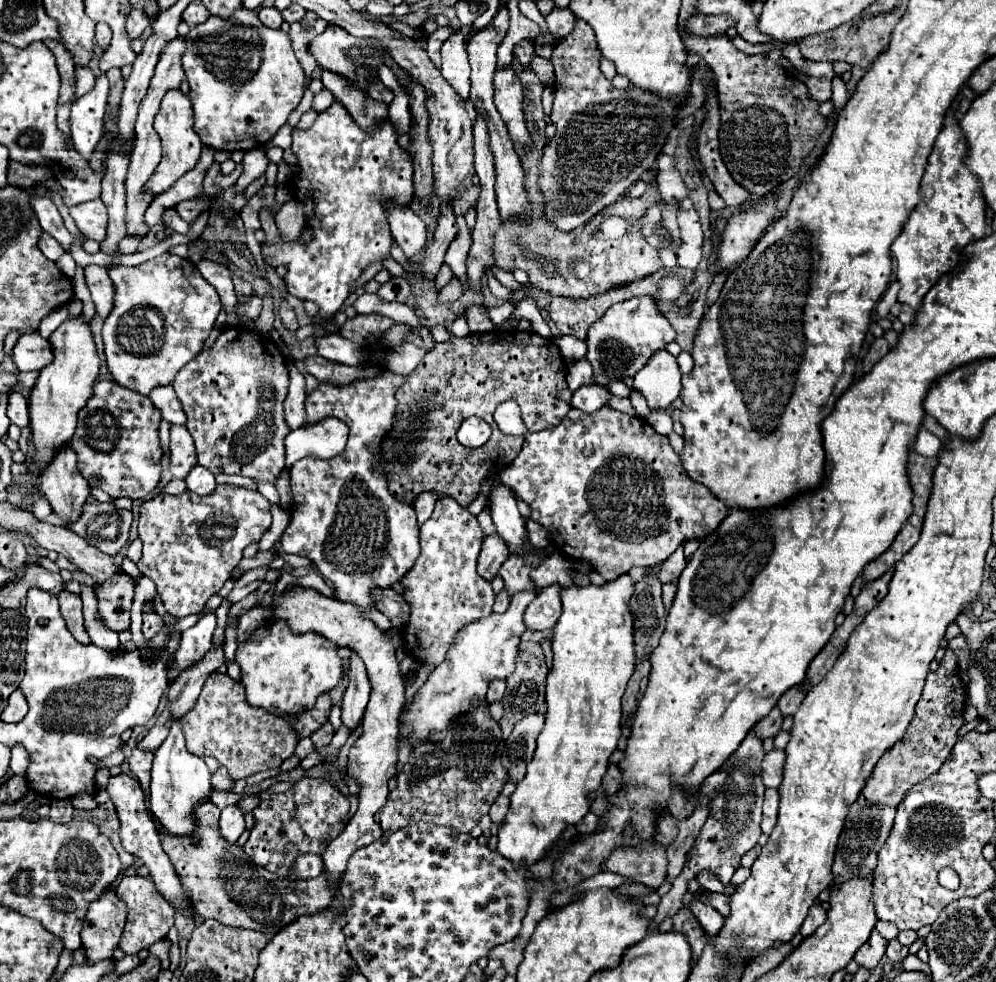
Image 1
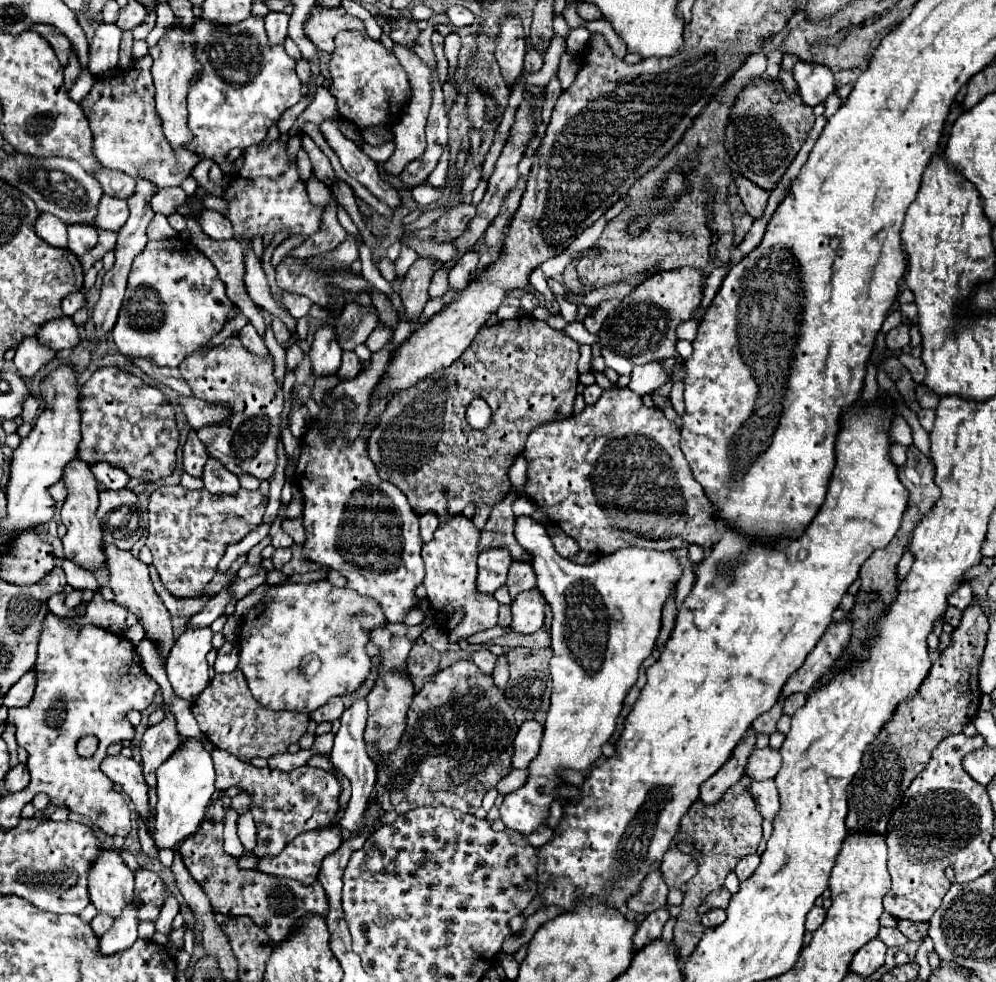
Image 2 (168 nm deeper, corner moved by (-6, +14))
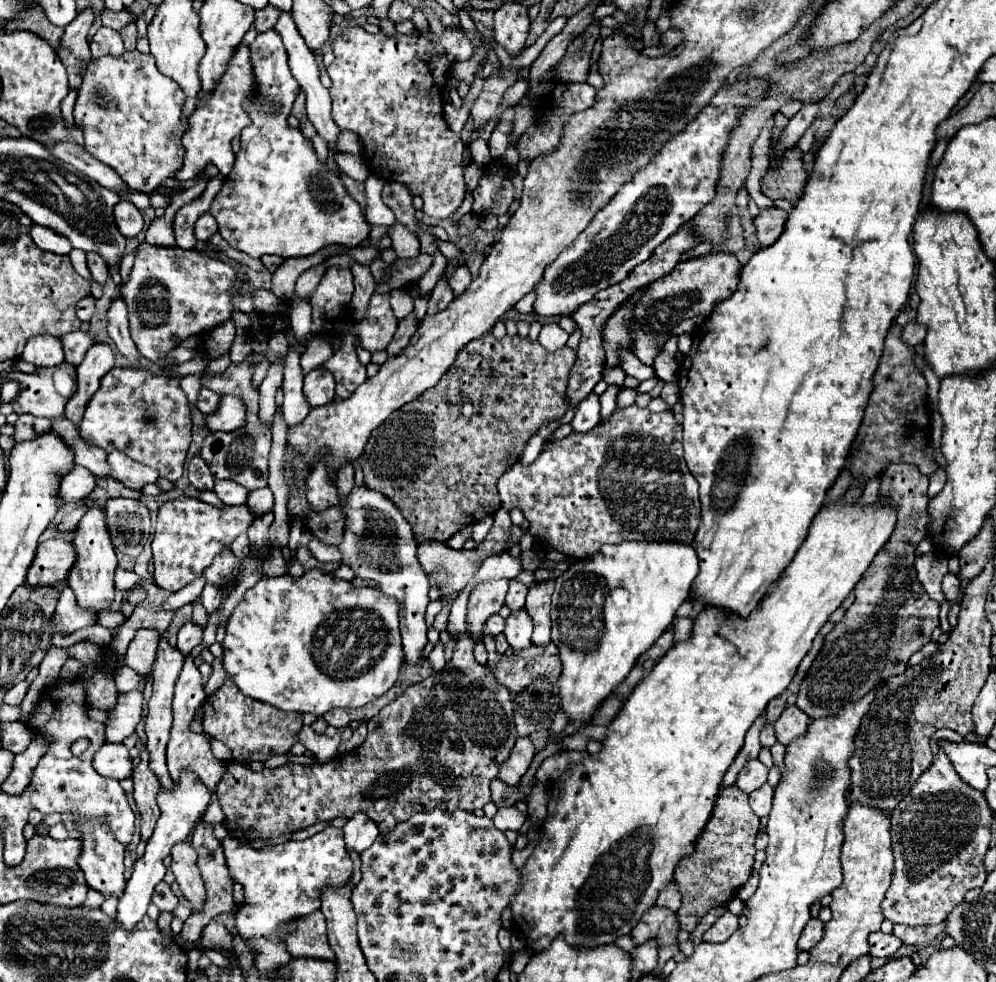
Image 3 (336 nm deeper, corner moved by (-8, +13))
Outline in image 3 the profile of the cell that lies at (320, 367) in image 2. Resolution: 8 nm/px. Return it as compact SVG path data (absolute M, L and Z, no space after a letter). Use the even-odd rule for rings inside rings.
M317 365L305 375L303 393L311 407L327 405L335 399L335 379L331 371L323 371L323 365Z

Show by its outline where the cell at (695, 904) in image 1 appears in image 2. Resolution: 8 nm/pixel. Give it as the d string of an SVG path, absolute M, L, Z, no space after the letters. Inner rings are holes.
M715 908L715 910L709 910L709 912L705 912L703 914L703 918L701 918L701 924L705 926L705 928L713 928L713 926L719 926L721 922L725 922L725 910L721 910L721 908Z

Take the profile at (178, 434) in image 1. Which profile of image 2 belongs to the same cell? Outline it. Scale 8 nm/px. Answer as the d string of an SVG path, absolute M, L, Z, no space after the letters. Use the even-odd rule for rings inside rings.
M195 430L189 432L187 436L187 442L183 446L183 466L185 466L185 472L195 476L195 478L201 478L203 476L203 466L207 462L207 454L205 454L205 446L199 442Z

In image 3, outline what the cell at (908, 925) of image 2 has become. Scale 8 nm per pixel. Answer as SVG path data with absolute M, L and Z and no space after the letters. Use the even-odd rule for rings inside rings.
M945 922L939 925L921 925L921 927L909 927L909 925L895 925L893 935L899 937L907 945L927 945L933 943L937 937L943 935Z

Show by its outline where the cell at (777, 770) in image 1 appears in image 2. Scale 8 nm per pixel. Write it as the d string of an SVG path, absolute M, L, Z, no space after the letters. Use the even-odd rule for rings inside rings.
M763 748L763 750L753 750L753 754L747 760L745 774L751 780L761 782L761 780L775 778L779 768L781 768L781 752L771 750L771 748Z

